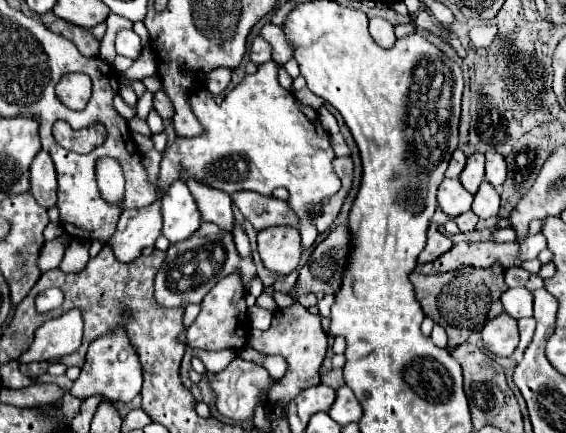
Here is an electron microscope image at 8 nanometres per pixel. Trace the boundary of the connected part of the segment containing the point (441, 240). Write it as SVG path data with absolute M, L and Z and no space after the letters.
M431 225L429 227L429 233L427 233L427 247L419 255L419 263L429 263L435 257L439 257L445 251L449 251L451 247L453 247L451 239L447 235L443 235L437 225Z

